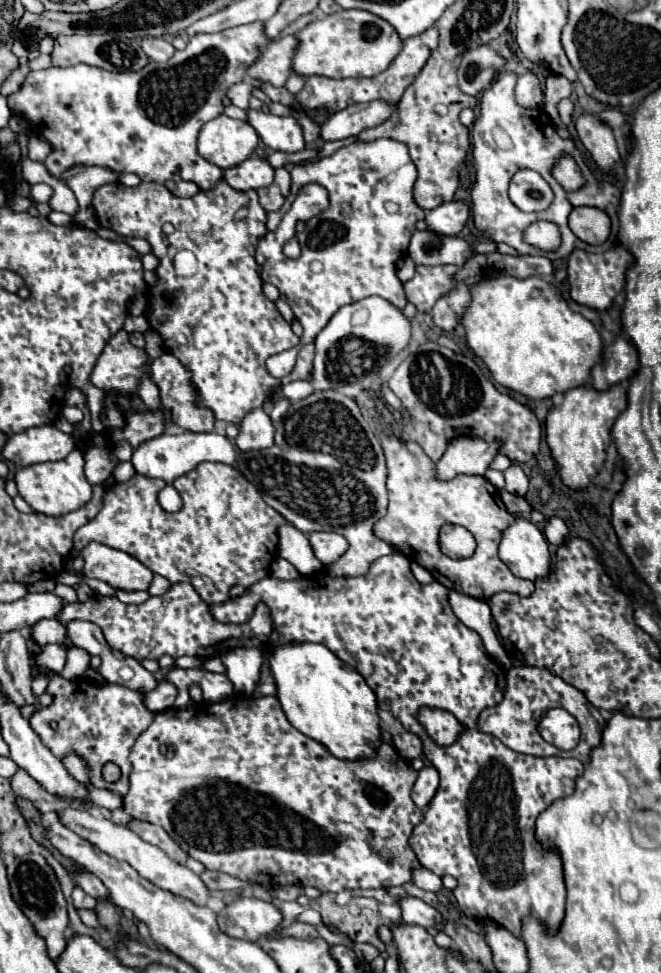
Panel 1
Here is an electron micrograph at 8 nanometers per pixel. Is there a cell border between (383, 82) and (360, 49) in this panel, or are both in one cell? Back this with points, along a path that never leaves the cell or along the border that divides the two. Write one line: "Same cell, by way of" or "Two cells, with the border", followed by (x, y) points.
Two cells, with the border (333, 79), (366, 78), (382, 73), (402, 50), (404, 42)

